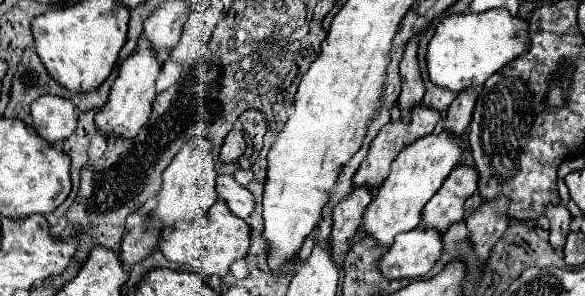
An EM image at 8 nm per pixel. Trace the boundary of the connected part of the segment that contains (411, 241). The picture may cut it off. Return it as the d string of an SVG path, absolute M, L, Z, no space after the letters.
M410 230L398 234L394 244L382 254L376 268L386 280L422 278L440 258L442 240L436 230Z

